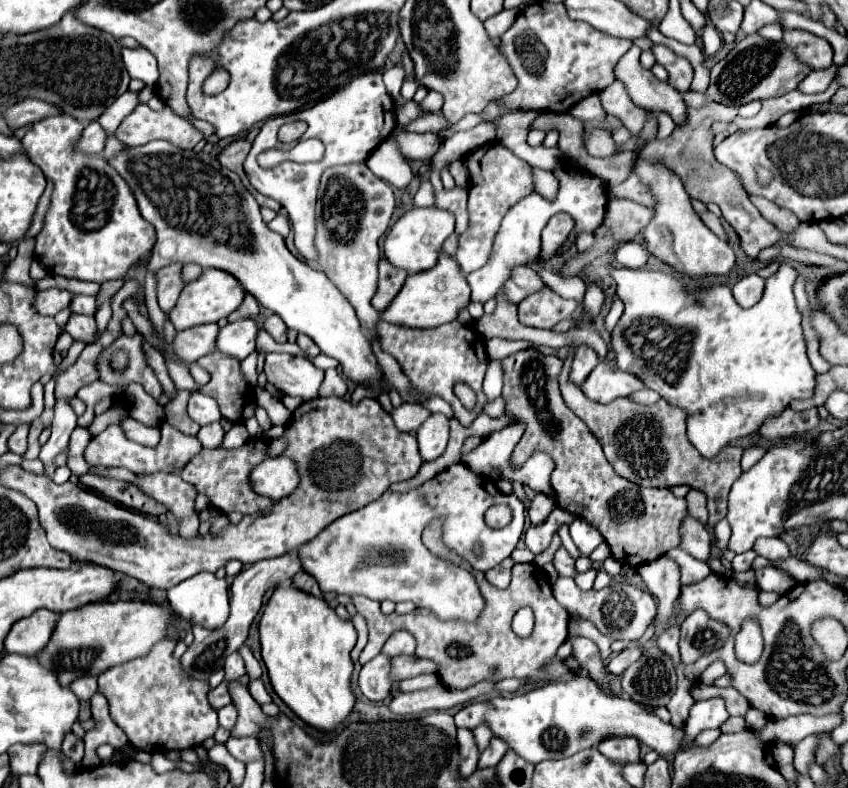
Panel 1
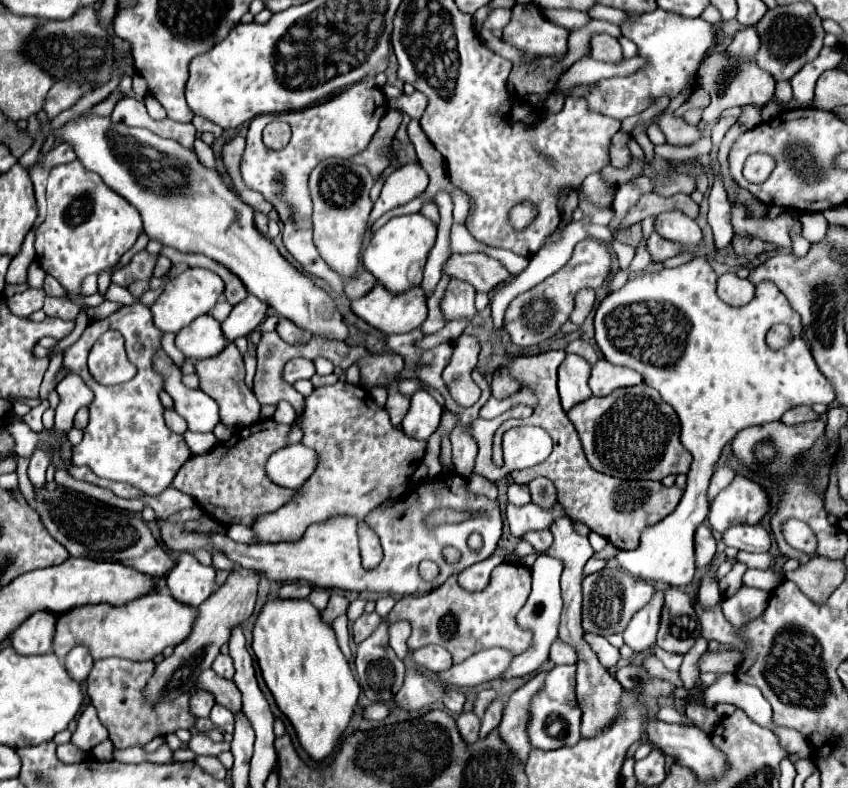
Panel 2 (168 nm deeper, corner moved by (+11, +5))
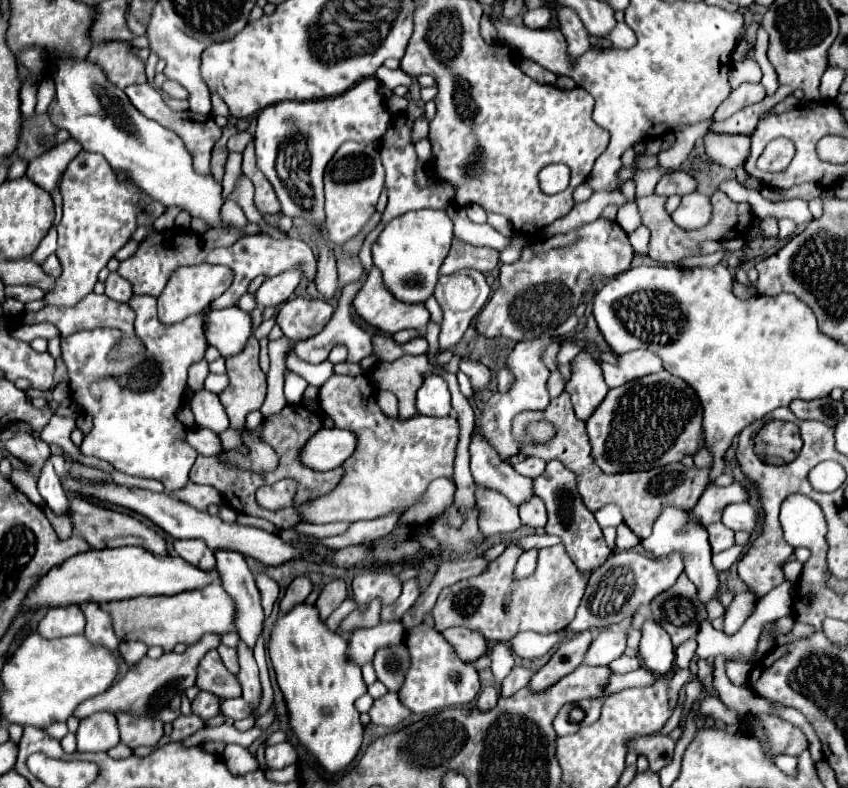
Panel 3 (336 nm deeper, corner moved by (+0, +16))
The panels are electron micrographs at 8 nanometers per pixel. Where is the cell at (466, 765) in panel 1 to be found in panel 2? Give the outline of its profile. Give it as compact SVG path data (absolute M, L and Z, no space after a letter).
M460 713L458 719L456 719L456 725L458 725L458 731L462 735L462 739L466 743L476 743L478 741L478 729L480 729L480 719L476 719L476 715L470 713Z

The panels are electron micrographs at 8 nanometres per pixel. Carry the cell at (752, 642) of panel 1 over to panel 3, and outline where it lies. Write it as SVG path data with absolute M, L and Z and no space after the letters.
M749 590L737 594L725 616L725 634L733 636L743 626L743 622L751 616L753 608L755 608L755 596L751 596Z

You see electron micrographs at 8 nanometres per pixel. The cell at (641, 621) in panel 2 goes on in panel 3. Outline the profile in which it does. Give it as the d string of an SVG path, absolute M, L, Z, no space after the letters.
M651 618L643 624L641 630L641 646L639 646L639 656L643 658L643 664L647 670L653 674L665 676L667 672L673 670L673 660L675 660L675 648L671 644L671 638L659 624L651 624Z

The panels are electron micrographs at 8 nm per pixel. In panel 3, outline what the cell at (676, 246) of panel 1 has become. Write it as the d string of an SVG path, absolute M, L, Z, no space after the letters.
M691 192L683 196L679 208L673 212L675 224L685 230L697 230L703 228L711 220L711 198L701 192Z

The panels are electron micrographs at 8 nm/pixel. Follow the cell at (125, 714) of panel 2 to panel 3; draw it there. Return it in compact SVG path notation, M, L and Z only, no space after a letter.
M119 712L117 722L121 730L121 742L125 742L129 748L155 746L163 736L163 724L159 724L159 720L143 720L127 716L127 712Z

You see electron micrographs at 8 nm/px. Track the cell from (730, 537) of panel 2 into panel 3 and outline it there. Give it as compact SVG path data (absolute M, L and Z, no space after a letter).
M735 502L735 504L727 504L723 510L723 518L721 522L731 528L731 530L745 530L751 532L755 528L757 522L757 512L751 504L747 502Z

